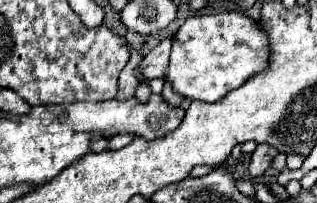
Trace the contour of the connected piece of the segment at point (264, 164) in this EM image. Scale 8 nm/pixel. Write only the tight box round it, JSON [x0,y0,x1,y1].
[248,144,280,176]

